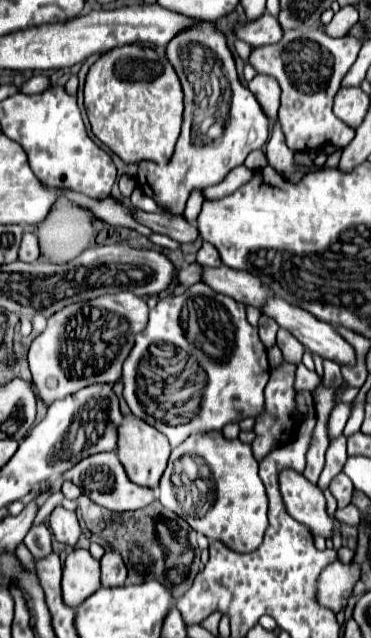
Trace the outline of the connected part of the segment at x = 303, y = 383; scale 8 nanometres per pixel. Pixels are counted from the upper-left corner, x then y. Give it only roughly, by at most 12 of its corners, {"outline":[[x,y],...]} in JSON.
{"outline":[[303,363],[297,365],[297,391],[307,389],[315,393],[321,385],[317,373],[309,371]]}

